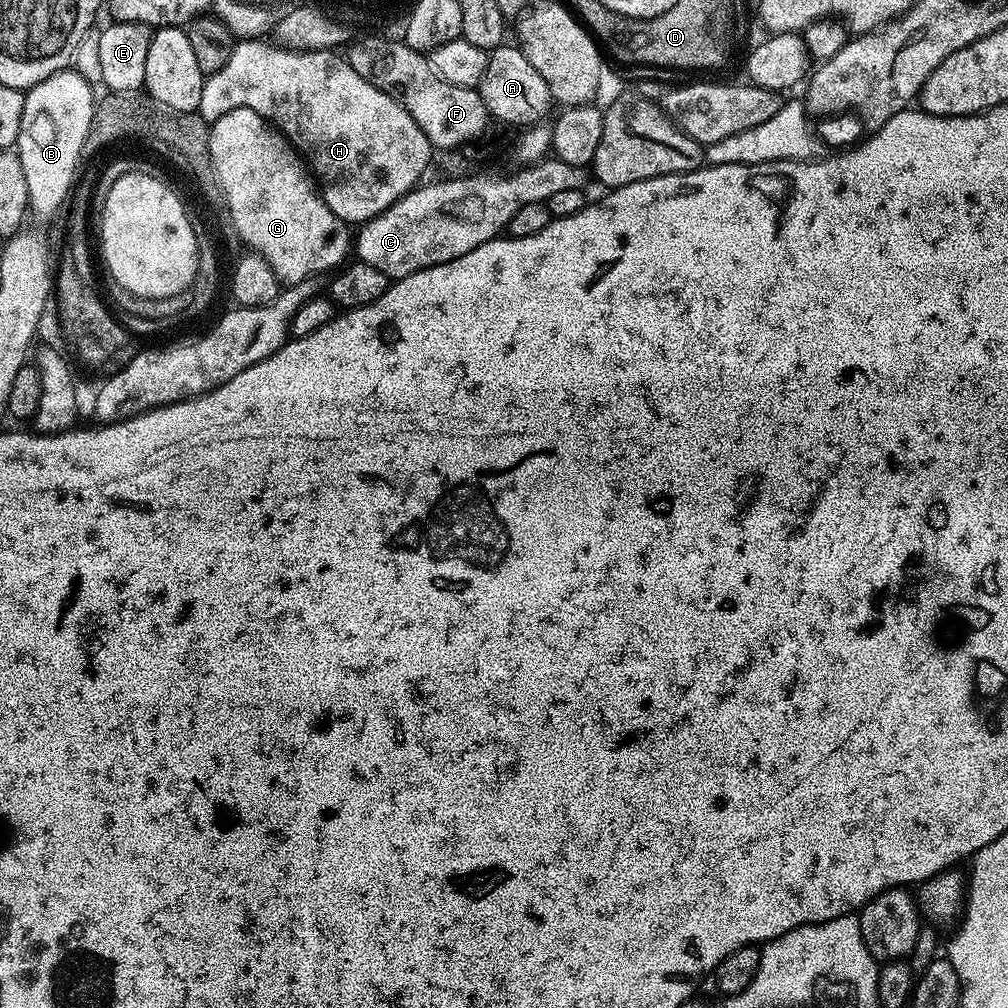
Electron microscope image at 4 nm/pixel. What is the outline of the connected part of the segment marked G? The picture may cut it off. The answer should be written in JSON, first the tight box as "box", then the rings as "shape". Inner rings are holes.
{"box":[208,108,350,286],"shape":[[[235,108],[230,110],[230,114],[222,114],[222,118],[211,121],[208,135],[214,140],[213,156],[216,156],[220,177],[228,189],[232,213],[236,221],[241,223],[244,237],[260,248],[262,256],[270,262],[280,281],[288,286],[301,284],[303,280],[316,278],[319,272],[331,273],[339,269],[349,259],[347,258],[350,256],[349,225],[337,218],[330,210],[330,206],[326,206],[307,163],[288,143],[283,132],[276,131],[254,110]]]}

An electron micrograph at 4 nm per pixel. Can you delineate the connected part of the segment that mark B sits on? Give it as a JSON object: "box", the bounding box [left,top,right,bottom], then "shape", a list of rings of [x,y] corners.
{"box":[14,70,96,216],"shape":[[[75,70],[55,72],[24,92],[22,122],[14,151],[22,162],[26,174],[28,208],[36,216],[52,216],[65,207],[77,183],[76,167],[80,164],[80,151],[90,140],[92,116],[96,113],[93,85],[87,84]]]}

